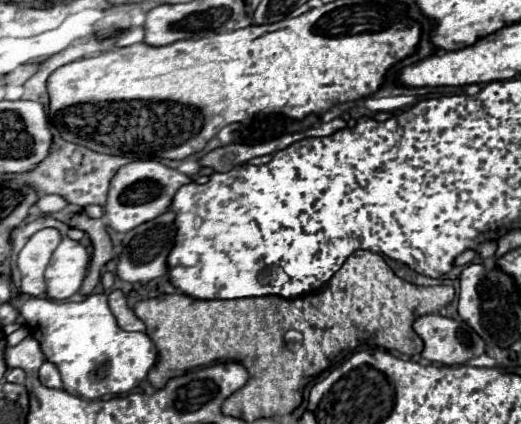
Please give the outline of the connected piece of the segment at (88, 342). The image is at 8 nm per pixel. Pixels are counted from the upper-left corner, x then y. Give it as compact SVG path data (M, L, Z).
M93 293L87 295L83 301L51 301L43 297L29 297L25 305L21 307L21 317L27 323L31 335L41 343L41 349L45 353L45 359L53 363L63 379L63 389L71 395L85 397L85 399L97 399L103 395L121 395L135 389L145 377L147 371L157 361L157 349L147 333L127 333L119 329L109 305L105 293Z

